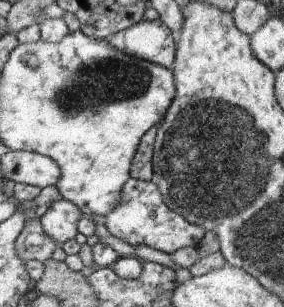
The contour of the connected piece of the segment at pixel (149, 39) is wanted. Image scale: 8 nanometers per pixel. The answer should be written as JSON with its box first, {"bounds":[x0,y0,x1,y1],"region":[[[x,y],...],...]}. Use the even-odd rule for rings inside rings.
{"bounds":[106,19,176,70],"region":[[[143,19],[129,28],[106,37],[115,50],[173,70],[176,56],[176,35],[161,19]]]}

